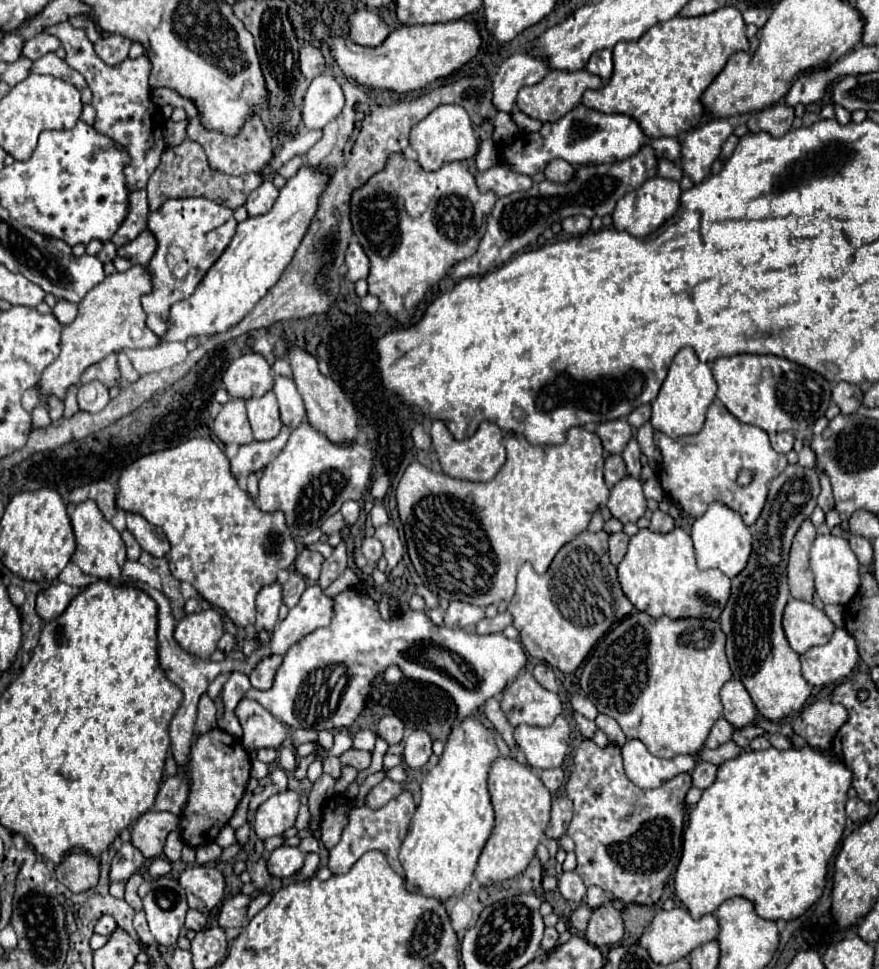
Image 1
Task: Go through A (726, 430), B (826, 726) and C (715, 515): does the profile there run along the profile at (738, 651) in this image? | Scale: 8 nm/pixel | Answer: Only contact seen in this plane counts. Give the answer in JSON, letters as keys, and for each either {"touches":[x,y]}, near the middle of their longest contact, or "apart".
{"A":{"touches":[767,494]},"B":{"touches":[800,709]},"C":{"touches":[749,556]}}

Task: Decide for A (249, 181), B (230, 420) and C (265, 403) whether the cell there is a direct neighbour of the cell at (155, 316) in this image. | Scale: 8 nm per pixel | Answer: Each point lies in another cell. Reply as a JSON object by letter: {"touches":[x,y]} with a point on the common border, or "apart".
{"A":{"touches":[194,196]},"B":"apart","C":"apart"}

